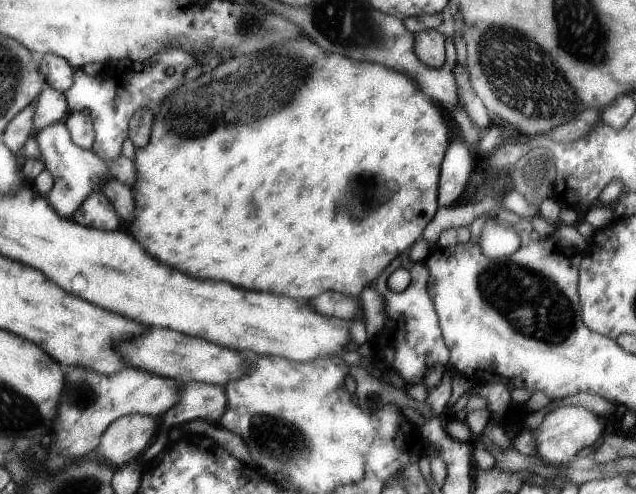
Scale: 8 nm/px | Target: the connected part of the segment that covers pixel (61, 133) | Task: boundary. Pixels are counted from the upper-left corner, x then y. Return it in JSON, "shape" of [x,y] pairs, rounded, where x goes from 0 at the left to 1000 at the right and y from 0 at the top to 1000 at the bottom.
{"shape":[[[102,243],[64,263],[58,277],[66,296],[75,342],[83,346],[88,356],[86,381],[72,399],[96,437],[112,441],[116,429],[134,409],[135,397],[149,387],[160,389],[160,377],[167,370],[167,364],[178,356],[160,318],[145,300],[132,302],[115,281]]]}

